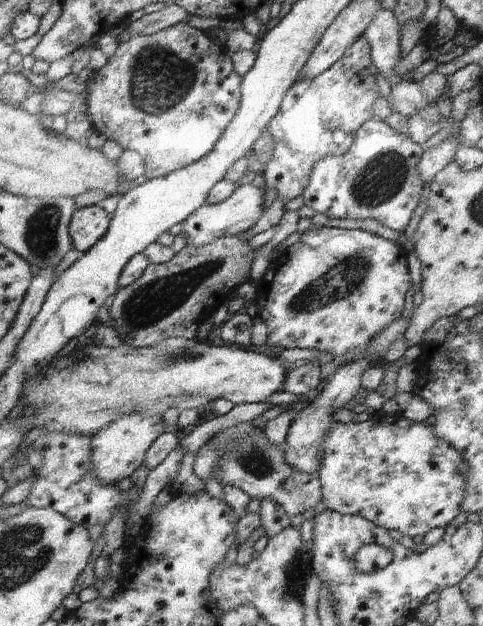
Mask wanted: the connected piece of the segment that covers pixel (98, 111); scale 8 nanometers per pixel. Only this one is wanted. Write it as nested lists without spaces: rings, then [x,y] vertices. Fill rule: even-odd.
[[[185,21],[169,26],[151,35],[135,36],[128,41],[124,41],[116,49],[116,52],[107,59],[106,64],[96,71],[96,76],[92,76],[87,86],[89,90],[87,115],[94,125],[95,132],[102,132],[106,138],[117,140],[125,149],[139,152],[145,160],[146,178],[148,180],[169,175],[171,172],[203,159],[217,147],[217,142],[225,134],[230,123],[238,117],[239,108],[241,107],[241,86],[244,77],[234,68],[233,60],[225,51],[226,49],[228,47],[225,44],[221,46],[214,44],[206,34],[197,28],[188,26]]]

